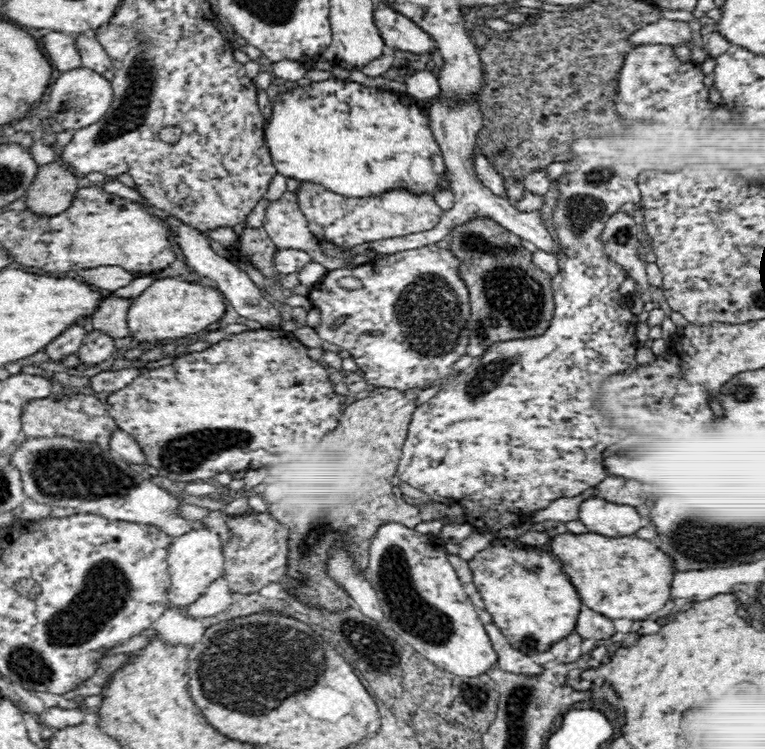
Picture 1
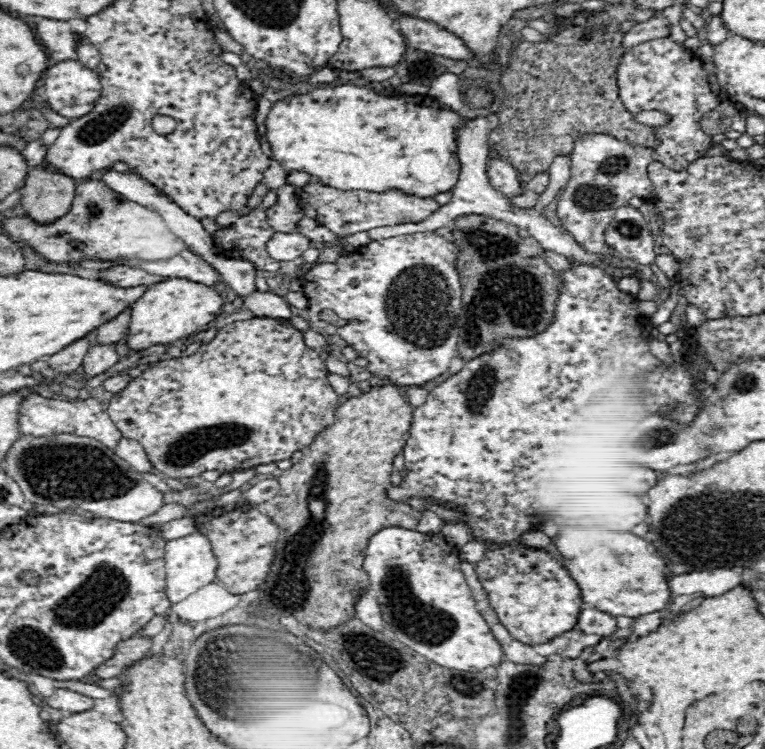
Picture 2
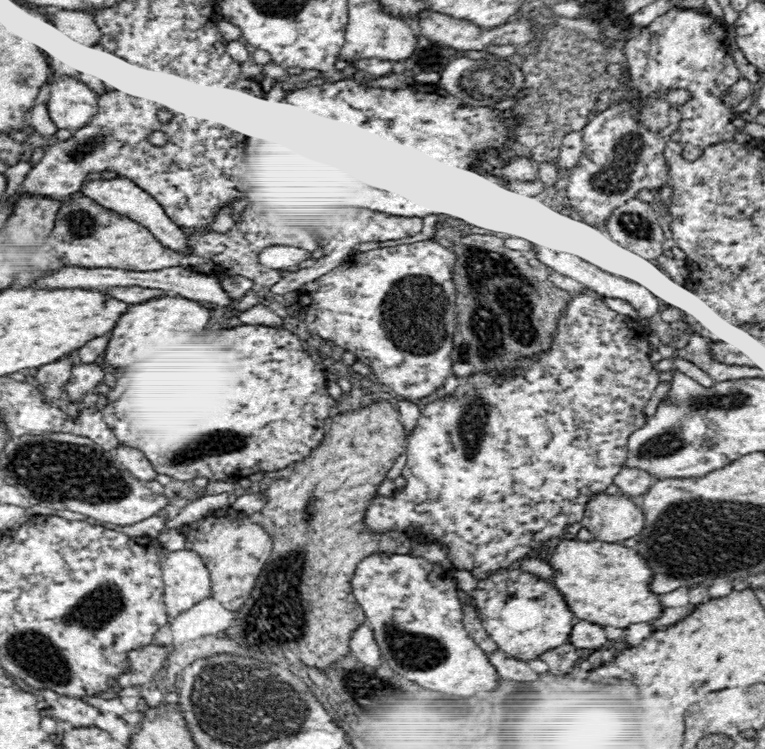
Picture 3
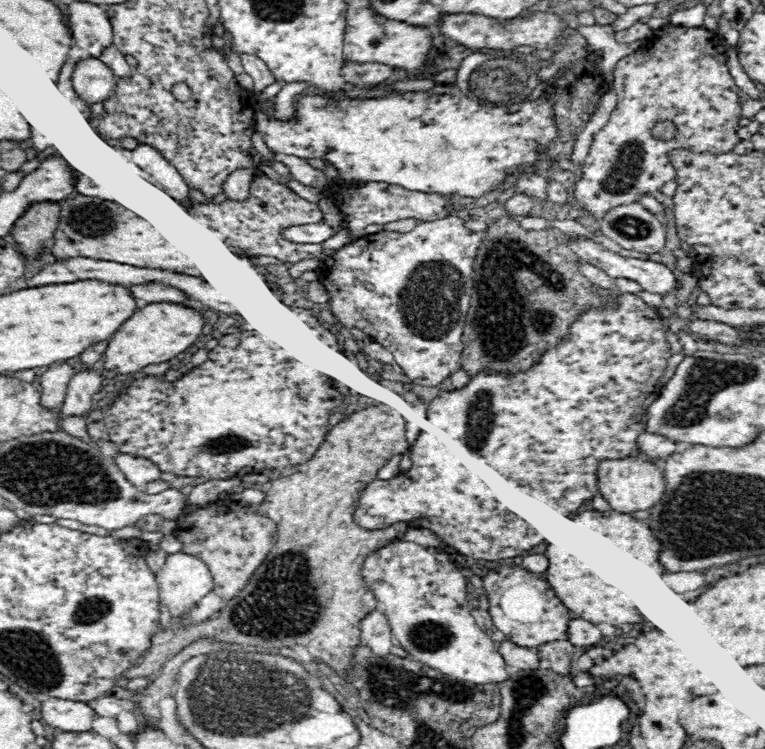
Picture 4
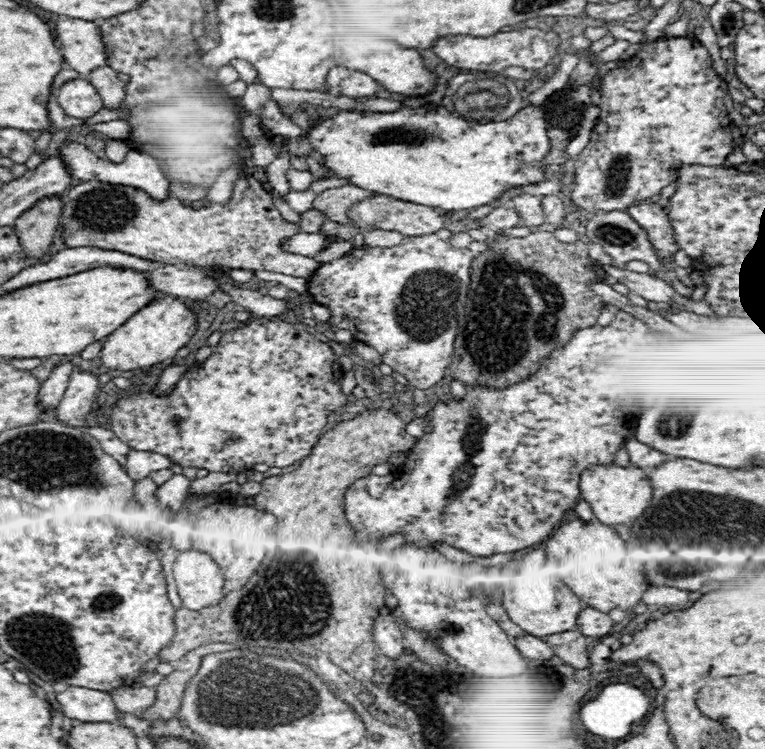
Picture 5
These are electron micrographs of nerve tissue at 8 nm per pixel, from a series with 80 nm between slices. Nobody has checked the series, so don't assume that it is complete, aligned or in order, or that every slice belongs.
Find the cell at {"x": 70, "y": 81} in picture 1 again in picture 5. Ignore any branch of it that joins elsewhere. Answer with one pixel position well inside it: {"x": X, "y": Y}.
{"x": 79, "y": 99}

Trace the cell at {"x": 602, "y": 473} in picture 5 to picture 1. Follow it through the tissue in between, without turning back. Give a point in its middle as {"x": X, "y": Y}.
{"x": 607, "y": 519}

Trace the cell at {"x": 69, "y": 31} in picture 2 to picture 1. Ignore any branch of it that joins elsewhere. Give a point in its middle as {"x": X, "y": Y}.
{"x": 62, "y": 52}

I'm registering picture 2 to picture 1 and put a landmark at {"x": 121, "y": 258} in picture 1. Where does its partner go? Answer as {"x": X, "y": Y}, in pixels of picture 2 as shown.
{"x": 126, "y": 255}

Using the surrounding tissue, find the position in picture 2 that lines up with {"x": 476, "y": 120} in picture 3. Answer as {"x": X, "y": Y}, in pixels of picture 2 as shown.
{"x": 471, "y": 137}

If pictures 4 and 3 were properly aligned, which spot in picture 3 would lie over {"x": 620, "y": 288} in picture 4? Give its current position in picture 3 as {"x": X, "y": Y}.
{"x": 610, "y": 309}

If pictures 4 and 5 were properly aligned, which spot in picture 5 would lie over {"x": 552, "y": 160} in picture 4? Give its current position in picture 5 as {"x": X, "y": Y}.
{"x": 538, "y": 173}

